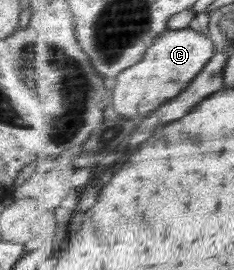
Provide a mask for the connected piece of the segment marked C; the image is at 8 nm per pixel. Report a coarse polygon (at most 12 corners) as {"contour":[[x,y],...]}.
{"contour":[[169,30],[114,85],[116,111],[148,117],[217,53],[208,34]]}

